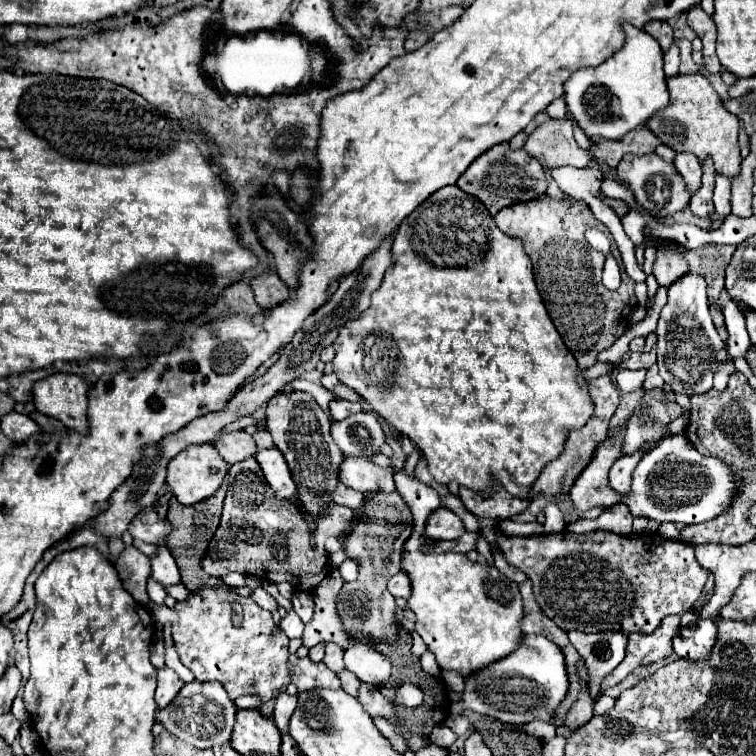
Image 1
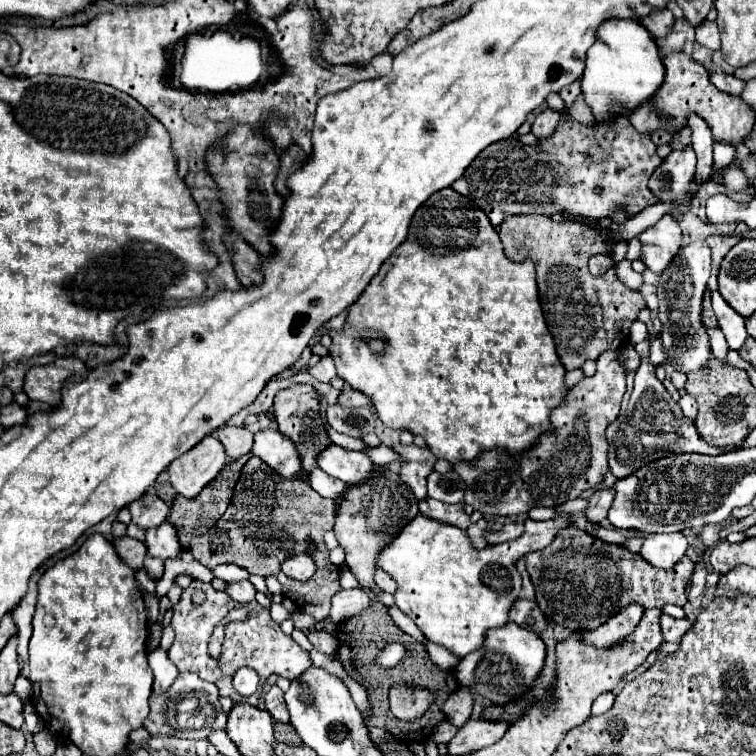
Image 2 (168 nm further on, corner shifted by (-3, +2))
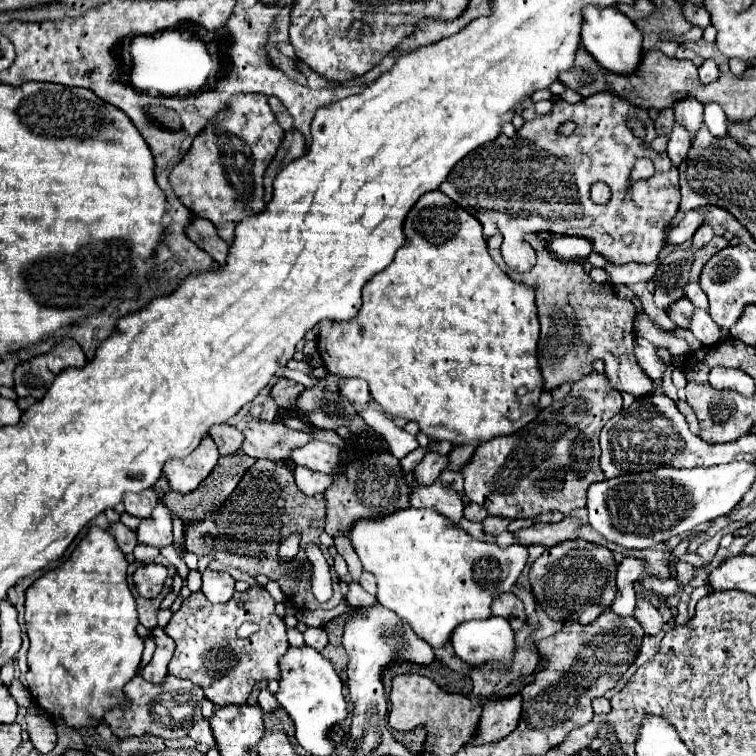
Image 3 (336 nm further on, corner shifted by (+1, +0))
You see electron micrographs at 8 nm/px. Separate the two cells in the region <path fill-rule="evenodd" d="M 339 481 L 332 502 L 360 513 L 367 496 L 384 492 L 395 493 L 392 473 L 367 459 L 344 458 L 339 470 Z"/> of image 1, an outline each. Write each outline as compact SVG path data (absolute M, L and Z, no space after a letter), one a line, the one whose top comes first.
M344 458L339 470L339 481L367 496L381 492L396 492L392 473L367 459Z
M338 483L334 490L334 494L332 494L332 502L353 509L355 513L360 513L360 511L362 511L366 499L367 495L350 489L350 487L342 483Z

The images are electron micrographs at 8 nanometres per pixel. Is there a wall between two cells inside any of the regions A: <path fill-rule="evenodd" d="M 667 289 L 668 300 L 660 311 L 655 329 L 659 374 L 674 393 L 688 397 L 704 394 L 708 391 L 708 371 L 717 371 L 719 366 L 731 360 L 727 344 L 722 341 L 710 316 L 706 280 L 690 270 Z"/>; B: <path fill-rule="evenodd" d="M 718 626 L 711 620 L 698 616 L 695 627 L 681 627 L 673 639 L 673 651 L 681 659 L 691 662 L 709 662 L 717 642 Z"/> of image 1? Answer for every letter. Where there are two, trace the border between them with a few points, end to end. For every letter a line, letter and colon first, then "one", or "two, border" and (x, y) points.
A: one
B: one

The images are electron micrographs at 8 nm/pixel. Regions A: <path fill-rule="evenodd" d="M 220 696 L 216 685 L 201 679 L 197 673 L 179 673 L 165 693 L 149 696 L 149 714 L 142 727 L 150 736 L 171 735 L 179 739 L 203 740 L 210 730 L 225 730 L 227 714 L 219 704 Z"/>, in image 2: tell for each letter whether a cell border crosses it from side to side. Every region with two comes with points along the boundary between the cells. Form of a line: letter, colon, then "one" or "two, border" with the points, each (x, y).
A: one

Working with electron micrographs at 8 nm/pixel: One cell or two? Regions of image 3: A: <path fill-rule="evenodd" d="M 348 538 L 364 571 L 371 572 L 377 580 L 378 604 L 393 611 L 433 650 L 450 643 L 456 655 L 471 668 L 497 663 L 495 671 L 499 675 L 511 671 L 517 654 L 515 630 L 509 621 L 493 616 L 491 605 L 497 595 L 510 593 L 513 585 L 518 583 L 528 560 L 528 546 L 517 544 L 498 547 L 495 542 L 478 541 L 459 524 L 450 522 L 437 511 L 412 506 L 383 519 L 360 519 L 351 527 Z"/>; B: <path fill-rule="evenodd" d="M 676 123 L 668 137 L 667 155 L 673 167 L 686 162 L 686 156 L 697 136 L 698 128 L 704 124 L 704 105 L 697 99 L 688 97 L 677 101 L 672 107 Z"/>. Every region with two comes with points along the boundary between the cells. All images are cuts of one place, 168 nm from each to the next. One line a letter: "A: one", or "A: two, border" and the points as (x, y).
A: two, border (492, 616), (462, 622), (452, 632), (449, 639), (450, 642)
B: two, border (676, 123), (678, 122), (688, 132), (691, 142)

